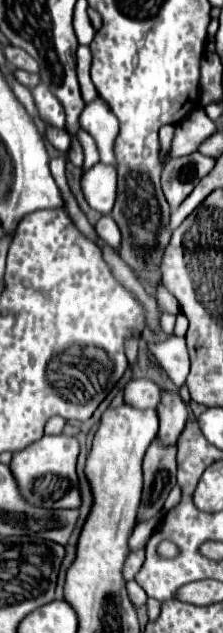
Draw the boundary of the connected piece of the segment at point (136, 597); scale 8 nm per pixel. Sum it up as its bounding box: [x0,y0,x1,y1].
[127,581,147,607]

